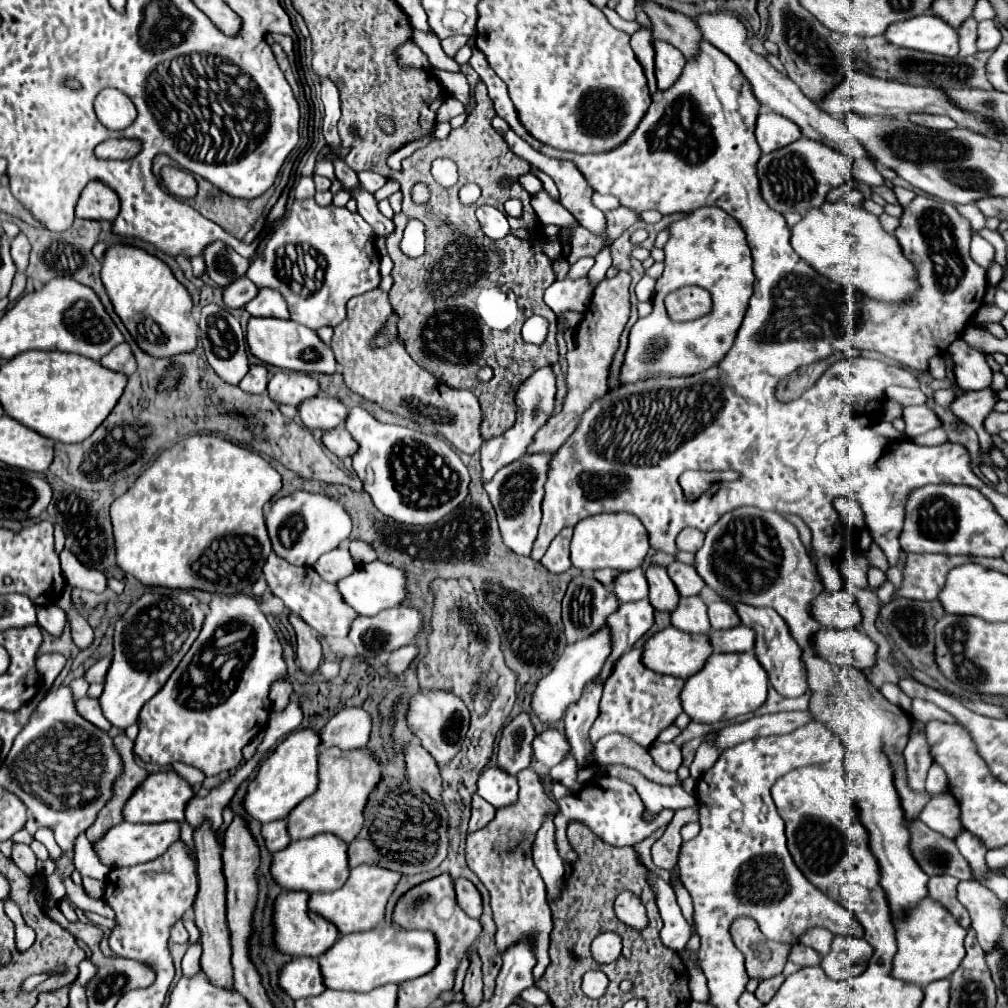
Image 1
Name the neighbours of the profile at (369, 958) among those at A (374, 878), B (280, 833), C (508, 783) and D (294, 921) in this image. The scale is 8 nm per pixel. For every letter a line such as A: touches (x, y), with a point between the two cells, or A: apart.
A: touches (361, 931)
B: apart
C: apart
D: touches (330, 947)

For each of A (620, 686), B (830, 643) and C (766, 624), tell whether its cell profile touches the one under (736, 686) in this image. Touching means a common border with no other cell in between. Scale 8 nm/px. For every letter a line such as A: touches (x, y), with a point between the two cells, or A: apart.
A: touches (680, 697)
B: apart
C: touches (763, 667)

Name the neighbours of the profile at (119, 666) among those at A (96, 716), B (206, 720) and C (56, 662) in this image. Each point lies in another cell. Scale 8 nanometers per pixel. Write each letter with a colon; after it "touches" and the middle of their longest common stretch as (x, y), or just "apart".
A: touches (104, 716)
B: touches (173, 670)
C: apart

